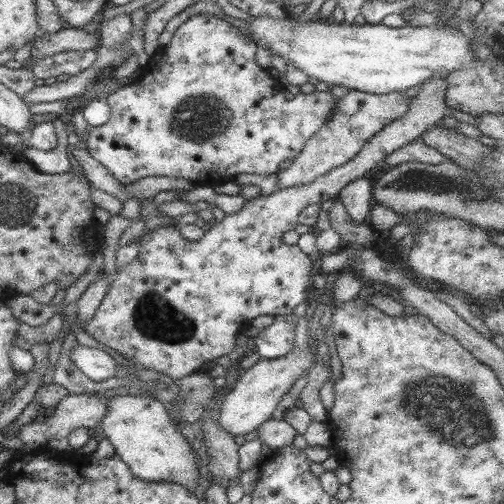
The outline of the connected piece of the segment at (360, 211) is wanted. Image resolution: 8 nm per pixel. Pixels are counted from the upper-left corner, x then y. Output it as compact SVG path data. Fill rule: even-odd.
M368 175L355 178L349 184L345 184L337 196L351 222L364 227L366 227L365 218L369 217L373 205L372 182L372 177Z

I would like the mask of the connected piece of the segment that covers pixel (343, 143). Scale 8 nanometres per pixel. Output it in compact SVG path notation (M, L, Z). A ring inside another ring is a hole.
M349 89L347 94L337 98L331 119L320 125L317 132L305 141L301 147L301 153L279 170L275 183L276 188L283 190L311 183L329 170L346 164L381 128L403 117L411 100L411 97L401 95L400 92L391 91L389 94L376 95Z

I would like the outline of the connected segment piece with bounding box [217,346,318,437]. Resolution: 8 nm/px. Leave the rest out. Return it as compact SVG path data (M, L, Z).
M307 346L307 349L291 351L282 358L257 361L237 378L233 386L229 386L231 390L228 390L217 415L219 416L218 426L232 437L243 436L252 430L257 430L259 426L271 419L272 411L278 406L281 398L293 387L296 380L307 374L317 359L317 355L314 358Z

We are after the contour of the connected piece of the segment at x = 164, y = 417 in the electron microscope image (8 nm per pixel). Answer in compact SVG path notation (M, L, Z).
M115 396L108 400L106 410L103 412L101 429L103 437L113 446L117 456L129 466L133 476L149 482L173 482L193 492L199 484L199 470L195 463L195 452L189 447L185 438L179 432L180 423L172 419L167 411L167 406L153 397Z

